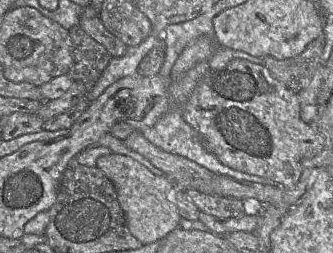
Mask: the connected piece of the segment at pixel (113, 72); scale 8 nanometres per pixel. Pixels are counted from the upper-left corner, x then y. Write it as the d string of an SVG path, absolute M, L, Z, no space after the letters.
M151 33L139 45L127 46L127 50L122 56L111 58L99 80L87 91L85 97L88 101L96 100L108 86L119 79L137 74L139 63L158 42L159 37Z

